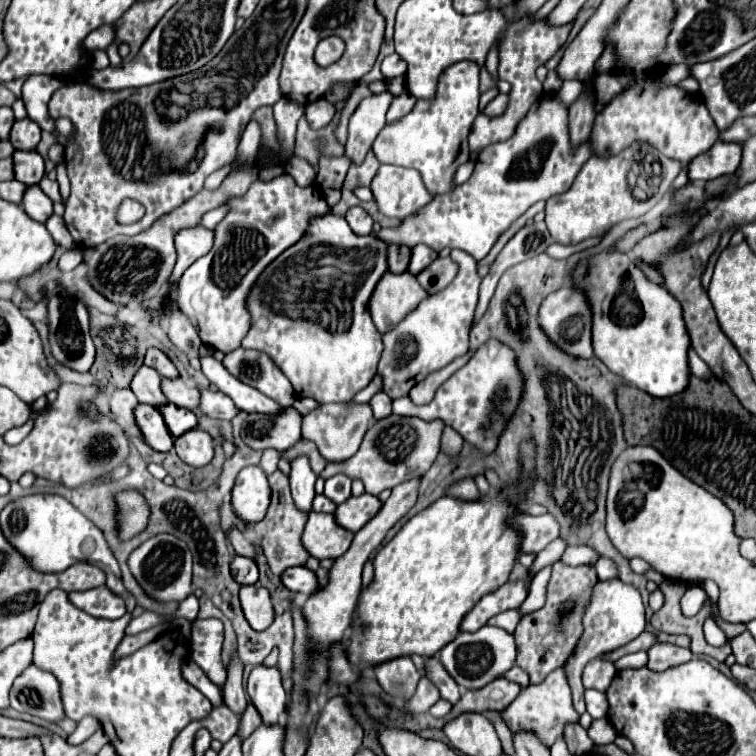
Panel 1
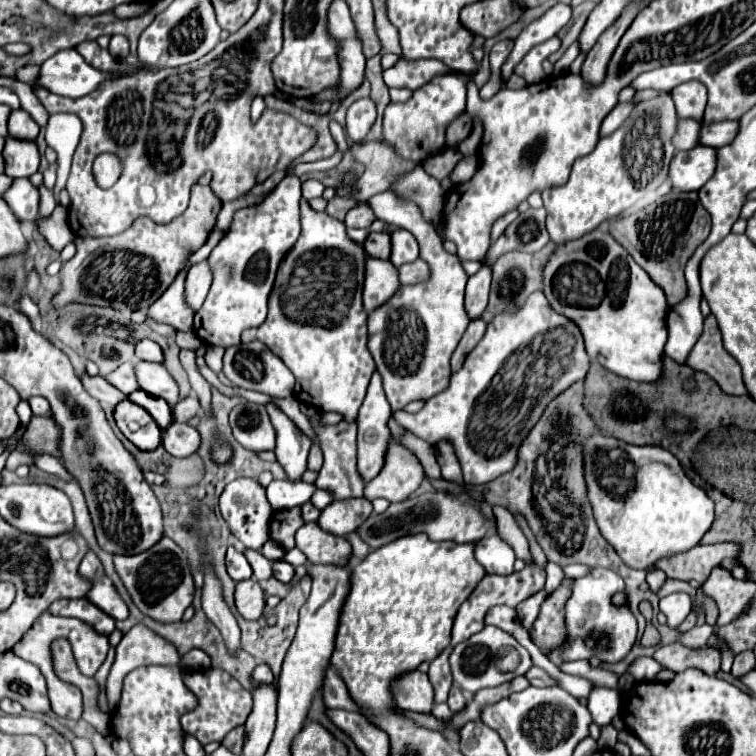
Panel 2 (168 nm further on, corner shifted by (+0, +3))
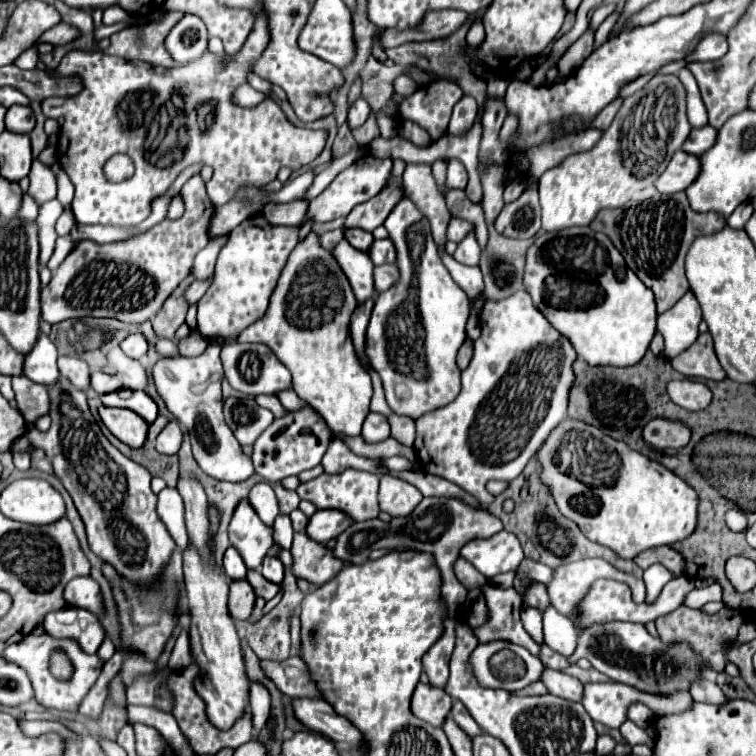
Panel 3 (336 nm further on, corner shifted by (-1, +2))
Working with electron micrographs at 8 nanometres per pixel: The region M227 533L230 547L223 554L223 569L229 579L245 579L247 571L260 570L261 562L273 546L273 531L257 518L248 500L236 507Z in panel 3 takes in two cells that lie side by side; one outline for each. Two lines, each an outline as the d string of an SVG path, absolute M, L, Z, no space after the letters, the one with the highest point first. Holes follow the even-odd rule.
M248 500L236 507L227 533L230 545L239 552L247 571L260 570L261 562L273 546L273 531L257 518Z
M233 546L226 550L223 561L223 569L225 574L230 580L241 580L245 579L247 568L244 565L244 561L240 557L240 554Z

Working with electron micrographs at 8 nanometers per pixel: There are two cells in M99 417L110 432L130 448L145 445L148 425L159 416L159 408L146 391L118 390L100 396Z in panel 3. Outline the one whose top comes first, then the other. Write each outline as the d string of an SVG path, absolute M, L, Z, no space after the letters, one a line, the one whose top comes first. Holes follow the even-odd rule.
M121 387L118 390L102 394L102 404L106 407L125 408L136 412L146 423L152 424L159 416L159 408L154 400L146 394L146 391L129 390Z
M102 405L98 408L98 414L104 426L123 444L130 448L145 445L149 424L136 412Z

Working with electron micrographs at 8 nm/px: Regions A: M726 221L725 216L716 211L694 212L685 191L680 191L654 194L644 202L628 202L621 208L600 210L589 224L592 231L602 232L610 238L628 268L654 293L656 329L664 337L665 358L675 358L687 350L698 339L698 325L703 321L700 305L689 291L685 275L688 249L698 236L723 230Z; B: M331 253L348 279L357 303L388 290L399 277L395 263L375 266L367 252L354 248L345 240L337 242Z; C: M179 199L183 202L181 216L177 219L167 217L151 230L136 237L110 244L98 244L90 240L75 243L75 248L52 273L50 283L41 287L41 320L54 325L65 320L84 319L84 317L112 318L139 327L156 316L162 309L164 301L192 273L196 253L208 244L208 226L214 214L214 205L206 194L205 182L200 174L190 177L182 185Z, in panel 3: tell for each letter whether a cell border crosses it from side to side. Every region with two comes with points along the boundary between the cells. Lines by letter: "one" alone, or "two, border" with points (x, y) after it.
A: two, border (688, 290), (670, 307), (657, 315)
B: two, border (375, 266), (372, 270), (372, 280), (376, 295)
C: one

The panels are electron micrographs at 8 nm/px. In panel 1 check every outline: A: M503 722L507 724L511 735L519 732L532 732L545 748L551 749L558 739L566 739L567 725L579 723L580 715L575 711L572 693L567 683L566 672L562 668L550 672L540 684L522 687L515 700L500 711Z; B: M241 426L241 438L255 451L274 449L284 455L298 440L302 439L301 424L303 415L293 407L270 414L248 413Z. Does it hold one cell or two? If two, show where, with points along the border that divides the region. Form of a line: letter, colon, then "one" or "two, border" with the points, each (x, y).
A: one
B: one

